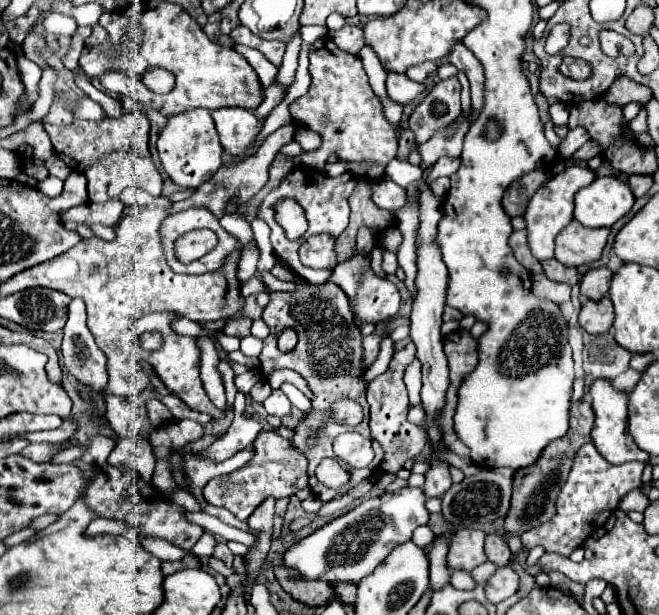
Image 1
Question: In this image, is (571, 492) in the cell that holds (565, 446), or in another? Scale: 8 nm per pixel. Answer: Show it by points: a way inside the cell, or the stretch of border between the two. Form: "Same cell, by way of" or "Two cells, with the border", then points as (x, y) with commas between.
Two cells, with the border (546, 523), (546, 521), (550, 521), (550, 519), (557, 515), (556, 501), (569, 477), (572, 465), (574, 464), (575, 454), (582, 445), (591, 442)

